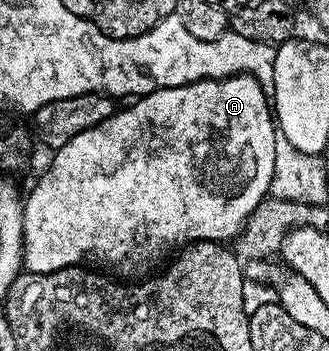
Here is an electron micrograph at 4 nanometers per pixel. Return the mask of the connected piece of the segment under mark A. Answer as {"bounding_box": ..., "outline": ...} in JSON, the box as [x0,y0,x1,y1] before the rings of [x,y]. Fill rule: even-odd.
{"bounding_box":[23,73,278,279],"outline":[[[237,73],[235,77],[195,81],[189,85],[179,85],[146,93],[129,105],[132,105],[129,109],[121,108],[113,113],[110,119],[90,127],[90,131],[82,131],[82,135],[74,135],[70,143],[55,150],[53,157],[56,158],[53,159],[52,166],[41,175],[40,182],[32,189],[32,194],[29,197],[27,194],[24,201],[23,263],[23,268],[27,272],[53,273],[71,265],[79,265],[111,271],[120,279],[140,279],[151,274],[157,268],[155,265],[168,252],[171,254],[173,250],[185,243],[194,241],[228,243],[231,237],[239,238],[244,232],[244,226],[248,223],[248,217],[263,203],[265,197],[269,196],[274,175],[278,126],[274,120],[274,109],[270,104],[269,94],[258,78],[249,77],[246,73]]]}

